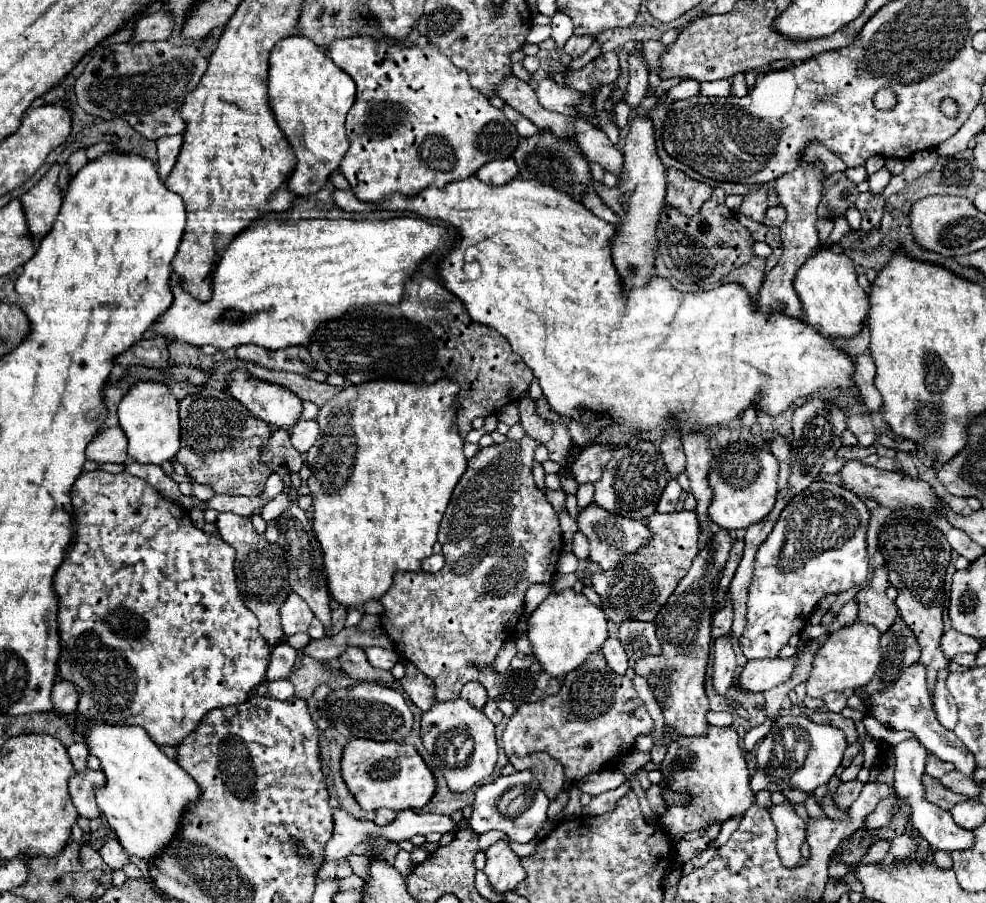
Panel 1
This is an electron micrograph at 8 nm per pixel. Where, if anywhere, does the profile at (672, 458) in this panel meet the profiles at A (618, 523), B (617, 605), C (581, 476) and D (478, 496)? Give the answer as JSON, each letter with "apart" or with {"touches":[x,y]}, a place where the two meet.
{"A":"apart","B":"apart","C":"apart","D":"apart"}

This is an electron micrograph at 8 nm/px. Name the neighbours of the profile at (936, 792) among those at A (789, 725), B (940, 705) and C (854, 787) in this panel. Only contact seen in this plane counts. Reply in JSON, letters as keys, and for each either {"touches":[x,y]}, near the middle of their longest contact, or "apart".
{"A":"apart","B":"apart","C":"apart"}

